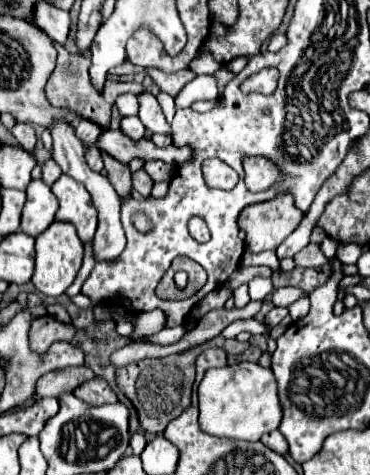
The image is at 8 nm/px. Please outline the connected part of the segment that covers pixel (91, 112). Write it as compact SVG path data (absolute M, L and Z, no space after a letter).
M57 44L57 52L59 52L57 66L55 66L55 70L49 76L47 86L45 86L45 96L47 96L47 100L53 106L71 108L79 116L89 118L89 120L97 122L99 126L107 128L109 118L111 118L111 108L113 108L113 102L115 102L117 96L121 96L125 92L131 92L131 94L139 96L139 94L145 92L145 86L143 84L137 84L137 82L117 82L117 80L109 80L103 90L95 90L95 86L91 86L91 74L89 74L91 60L89 58L83 58L81 54L69 54L61 44Z

